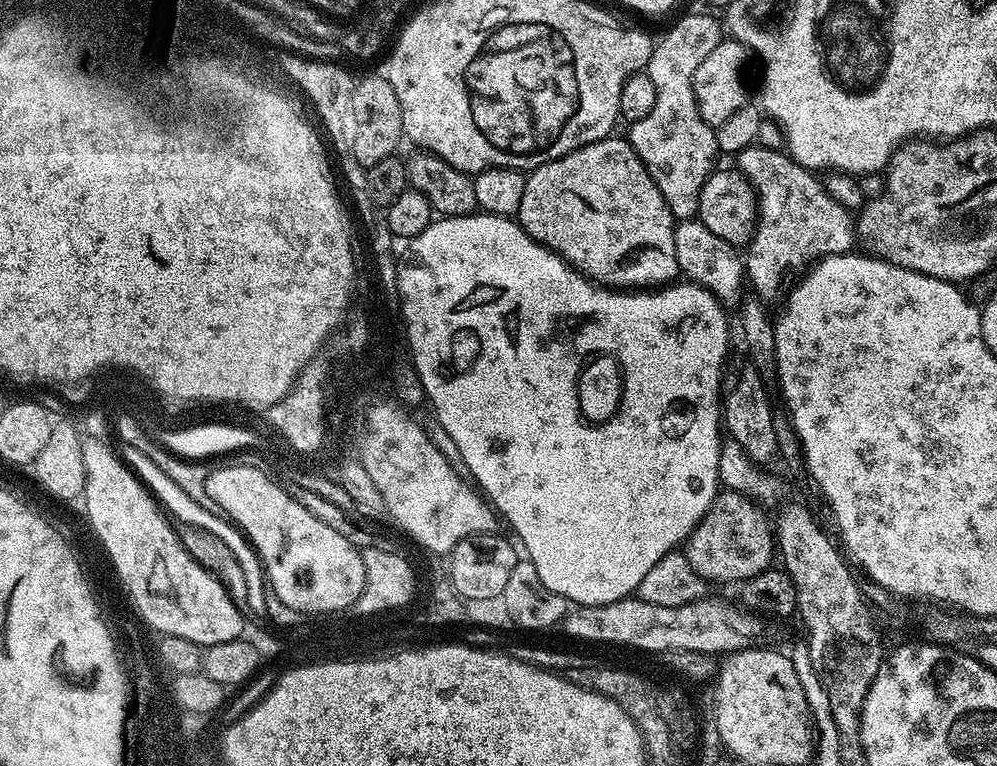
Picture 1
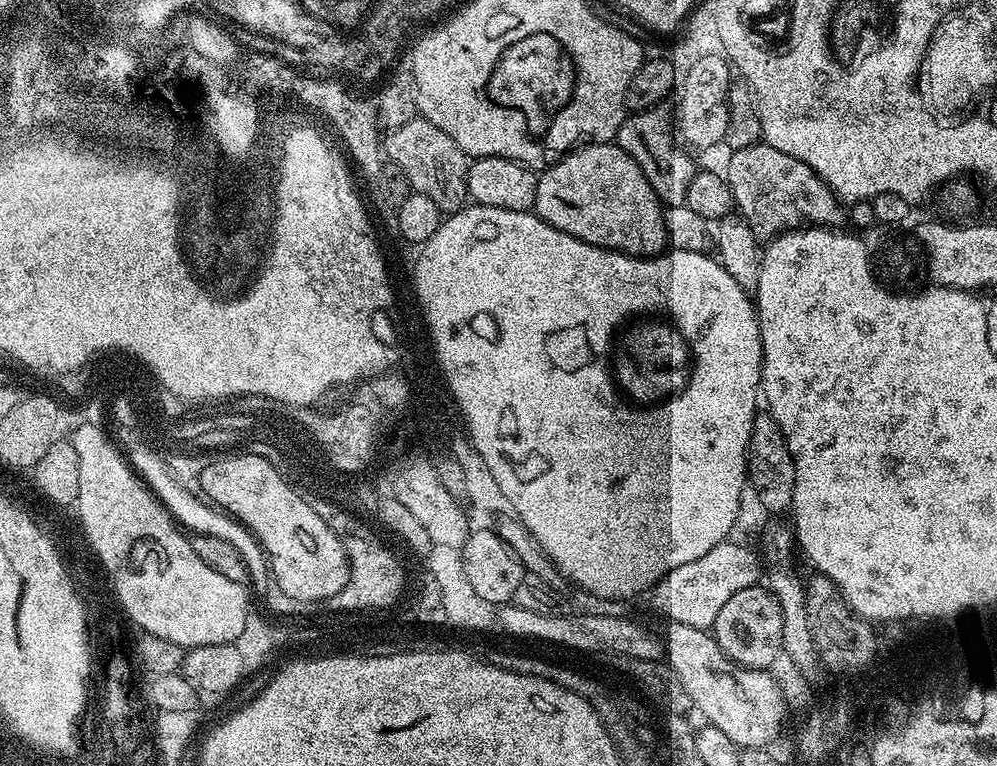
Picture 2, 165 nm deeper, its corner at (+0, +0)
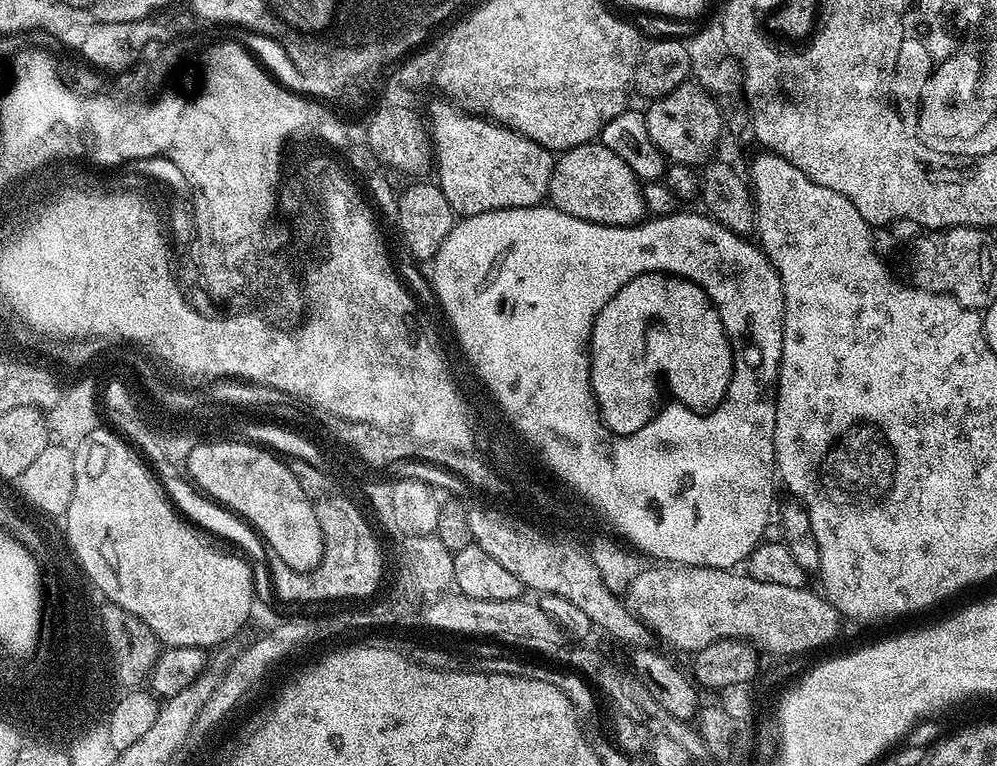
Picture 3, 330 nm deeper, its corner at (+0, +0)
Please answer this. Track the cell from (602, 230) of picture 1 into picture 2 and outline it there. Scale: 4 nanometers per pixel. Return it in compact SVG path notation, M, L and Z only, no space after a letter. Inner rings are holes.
M615 142L577 147L567 156L561 156L555 164L543 169L536 181L534 211L547 224L574 238L585 240L587 244L596 244L600 248L614 248L630 256L658 256L669 243L664 225L664 208L659 198L654 194L646 174L642 174L638 162L634 162L634 158L630 158L630 154L626 154Z

